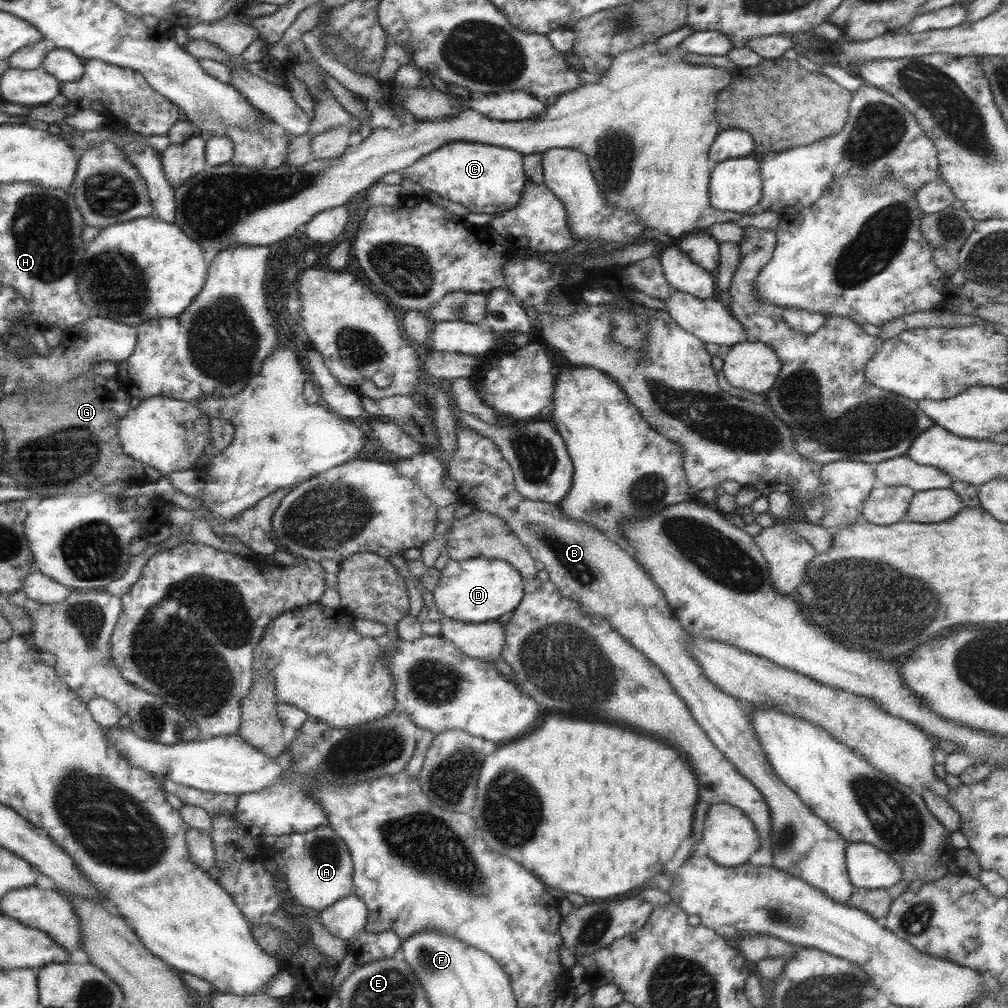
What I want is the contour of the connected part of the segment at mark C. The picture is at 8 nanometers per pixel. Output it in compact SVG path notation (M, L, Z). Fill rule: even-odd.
M452 141L400 172L404 180L420 184L426 194L434 192L440 198L466 206L469 212L489 214L490 218L494 218L514 208L520 201L528 183L523 158L523 154L509 148L476 141Z

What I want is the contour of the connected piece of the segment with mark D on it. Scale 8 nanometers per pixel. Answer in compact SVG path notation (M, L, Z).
M474 558L457 561L449 559L440 571L438 586L431 593L437 611L444 617L463 623L478 624L496 621L503 614L512 612L524 598L524 580L520 572L504 560Z

